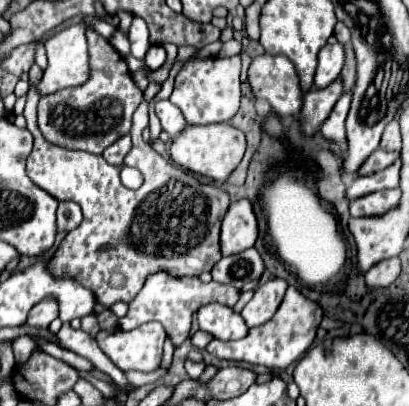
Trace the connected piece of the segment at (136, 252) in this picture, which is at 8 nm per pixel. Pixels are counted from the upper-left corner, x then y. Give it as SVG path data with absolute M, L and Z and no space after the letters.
M30 87L24 117L26 129L34 135L34 149L28 155L26 173L58 201L74 201L84 213L80 227L66 235L50 261L54 275L78 277L108 309L116 301L130 303L150 273L166 271L174 277L184 277L200 275L214 267L222 257L220 225L230 205L228 193L216 185L200 183L194 175L158 155L142 139L142 131L148 127L146 101L134 113L130 129L132 149L124 161L124 165L132 165L144 175L144 185L138 191L126 189L120 181L120 169L108 165L102 155L70 151L48 143L36 123L38 101L36 87Z

